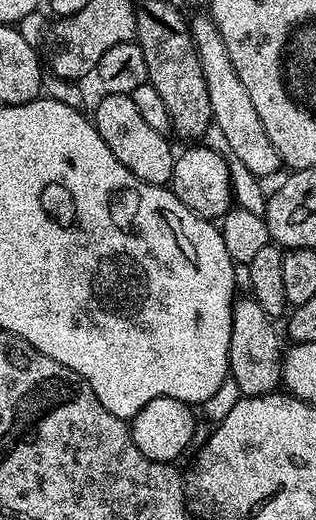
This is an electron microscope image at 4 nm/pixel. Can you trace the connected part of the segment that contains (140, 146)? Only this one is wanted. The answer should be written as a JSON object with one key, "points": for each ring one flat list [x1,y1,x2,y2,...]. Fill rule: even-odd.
{"points":[[101,94,99,98,100,104,96,107,94,122,102,141,110,145,110,153,114,153,114,157,118,157,118,161,126,165,126,169,130,169,130,173,134,173,134,177,141,179,143,183,159,187,171,184,176,155,168,144,169,136,158,133,158,129,153,129,139,115,131,95]]}

